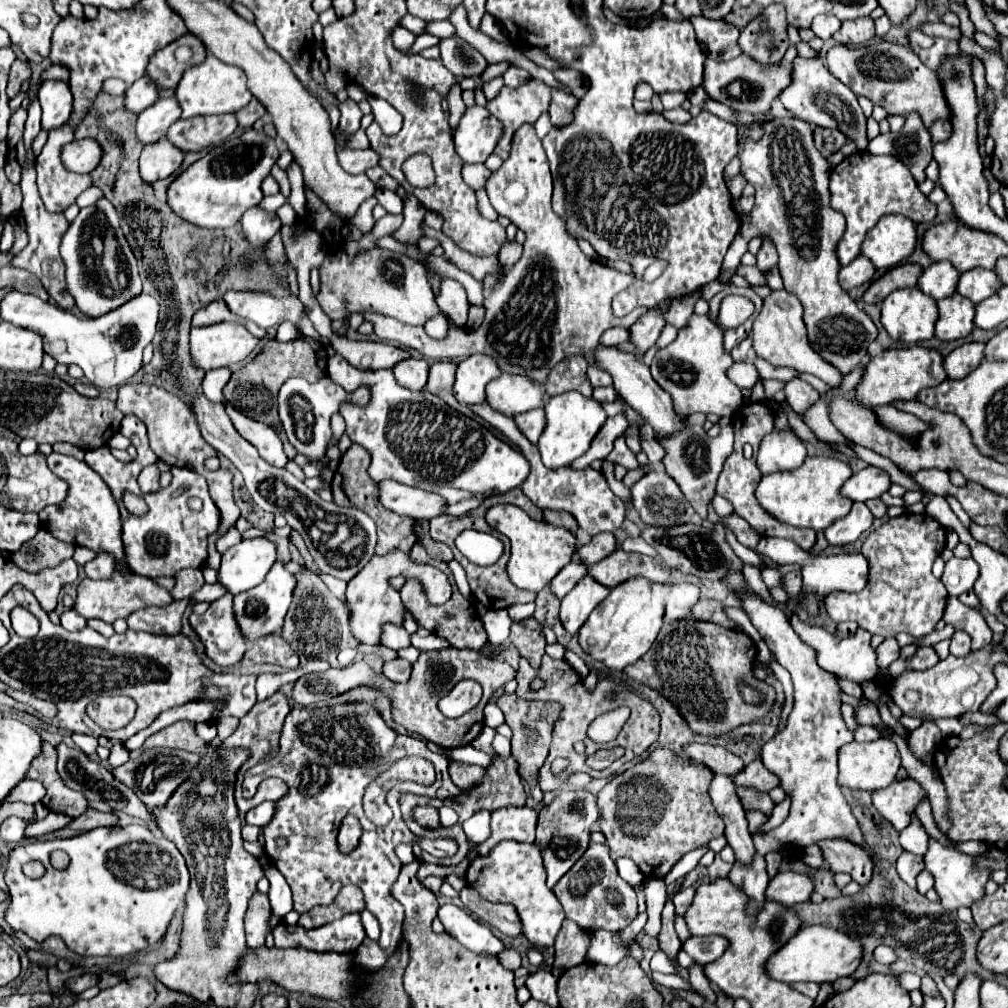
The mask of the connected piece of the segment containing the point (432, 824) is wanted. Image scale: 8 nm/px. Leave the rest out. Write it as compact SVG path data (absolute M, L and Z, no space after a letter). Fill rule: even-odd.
M429 805L414 808L413 817L416 822L425 828L435 829L441 827L438 810Z

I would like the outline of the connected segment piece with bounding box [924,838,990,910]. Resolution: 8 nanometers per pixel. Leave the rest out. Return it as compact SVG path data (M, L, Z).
M930 838L930 848L924 856L924 864L926 864L926 870L936 880L934 888L938 890L942 906L946 910L958 910L960 906L972 906L976 900L980 900L984 896L984 884L988 882L990 872L978 870L974 866L974 858L976 856L966 856L958 850L950 850L950 848L946 848L946 846L942 846L942 844L938 844L936 840Z

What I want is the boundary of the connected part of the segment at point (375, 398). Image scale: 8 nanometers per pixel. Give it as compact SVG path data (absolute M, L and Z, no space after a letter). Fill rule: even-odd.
M342 356L328 360L328 374L346 392L354 392L358 386L372 390L372 400L366 406L348 404L340 406L338 412L346 420L350 440L370 452L372 464L368 466L368 474L374 482L392 478L404 484L404 476L422 476L422 488L438 492L438 484L448 486L442 494L448 502L458 502L476 494L504 494L526 480L530 466L520 450L496 438L476 420L456 412L426 388L402 388L392 370L358 370ZM350 378L354 378L354 386L350 386ZM450 488L458 490L456 498Z

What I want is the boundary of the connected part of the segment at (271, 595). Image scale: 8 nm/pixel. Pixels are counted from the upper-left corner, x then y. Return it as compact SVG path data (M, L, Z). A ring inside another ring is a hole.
M276 562L274 568L266 574L266 580L246 592L236 594L234 598L234 610L236 610L236 620L244 632L244 636L252 642L258 636L266 636L270 632L278 632L284 624L284 616L290 608L292 596L294 596L294 586L296 586L296 578L292 572L286 570L284 562Z

